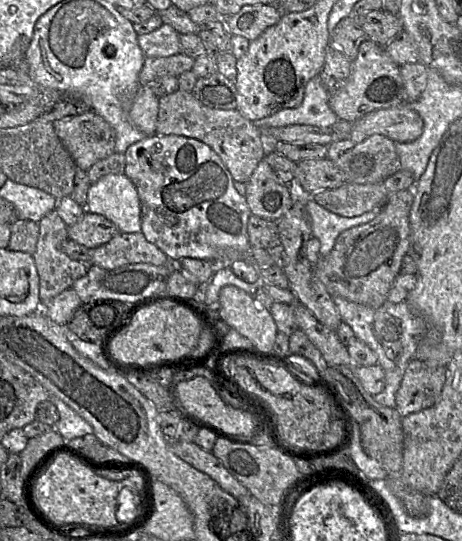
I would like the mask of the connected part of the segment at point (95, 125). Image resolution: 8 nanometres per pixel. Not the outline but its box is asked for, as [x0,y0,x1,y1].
[53,111,115,171]

